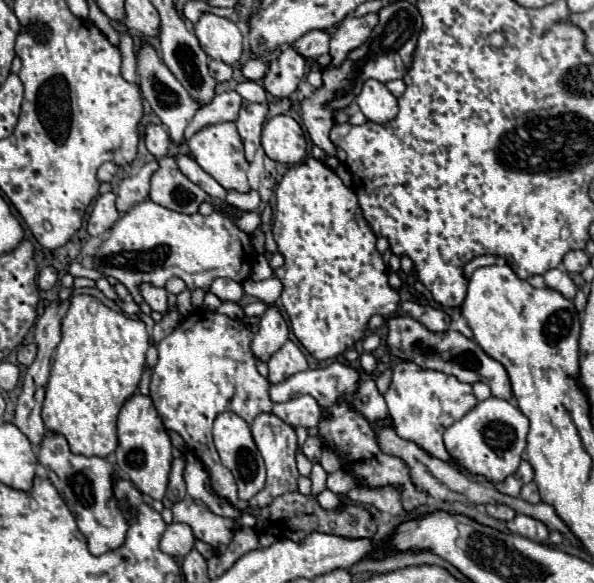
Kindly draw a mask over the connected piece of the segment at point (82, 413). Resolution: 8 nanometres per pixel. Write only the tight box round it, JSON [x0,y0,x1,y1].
[42,296,150,458]

